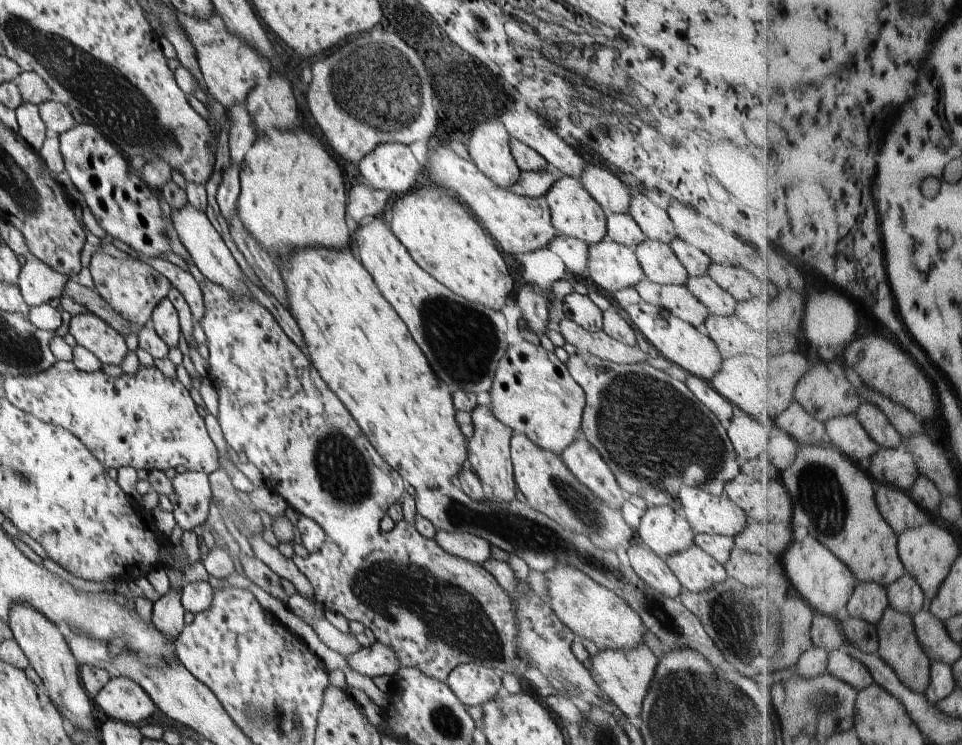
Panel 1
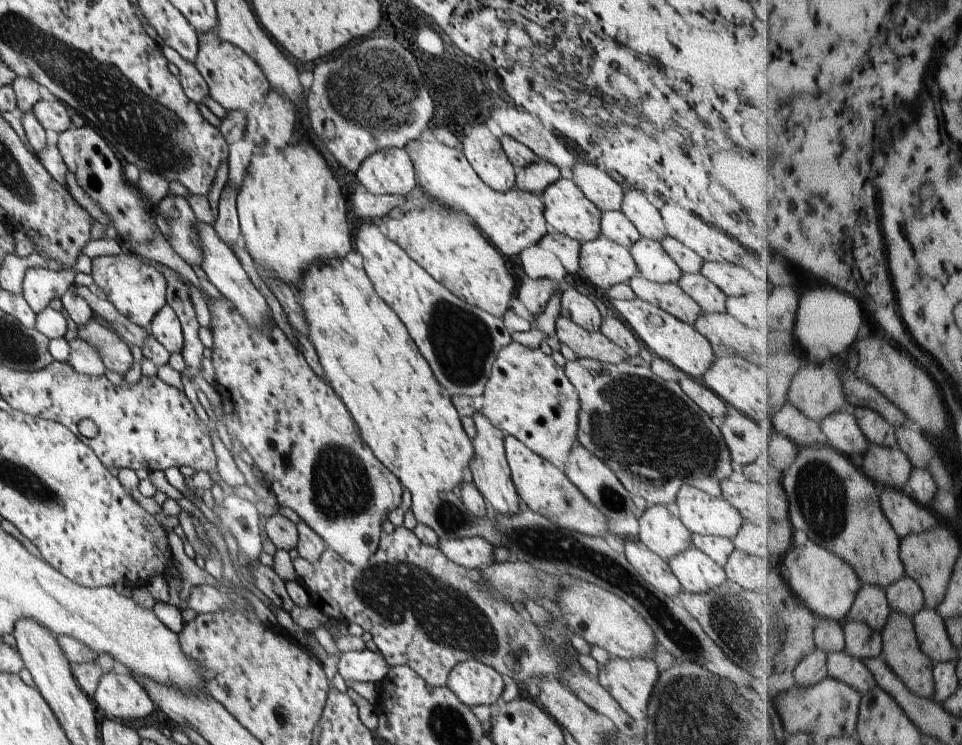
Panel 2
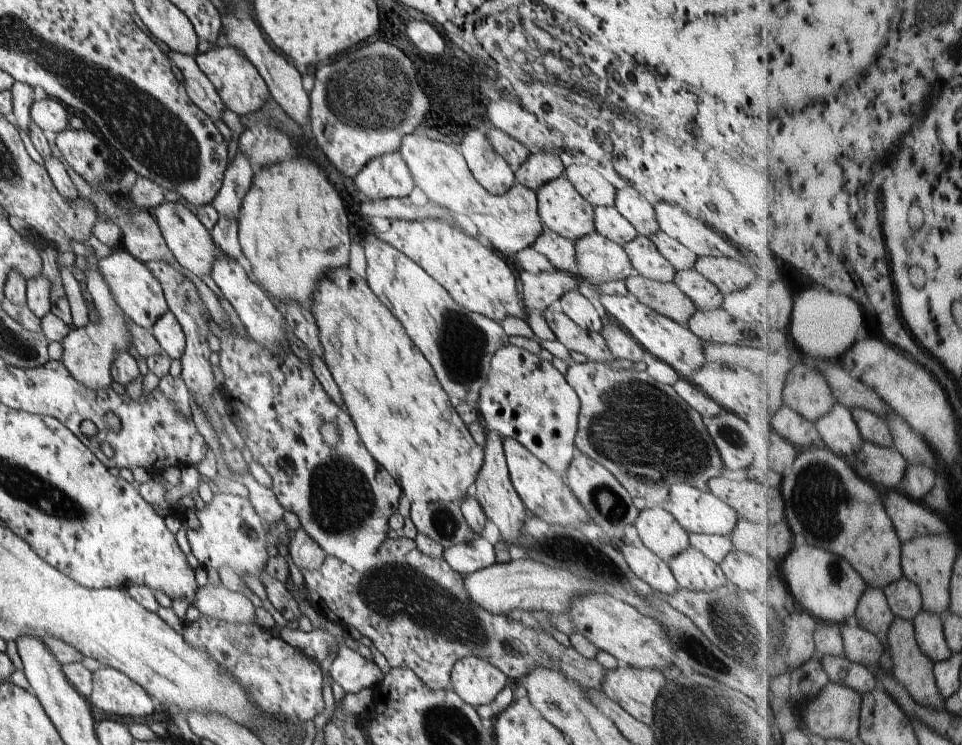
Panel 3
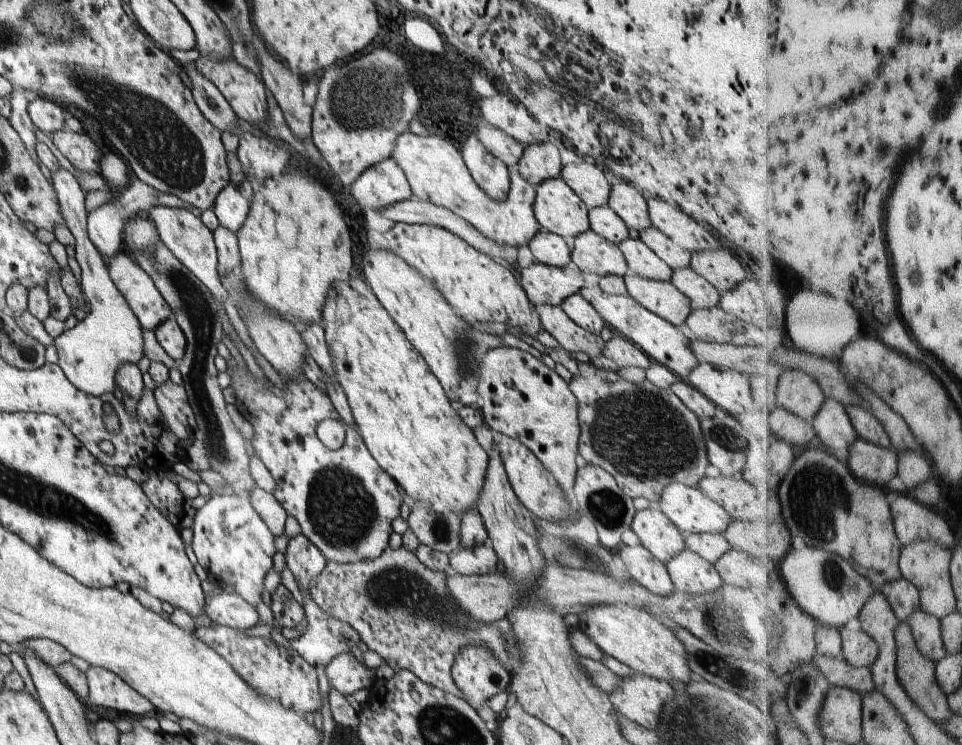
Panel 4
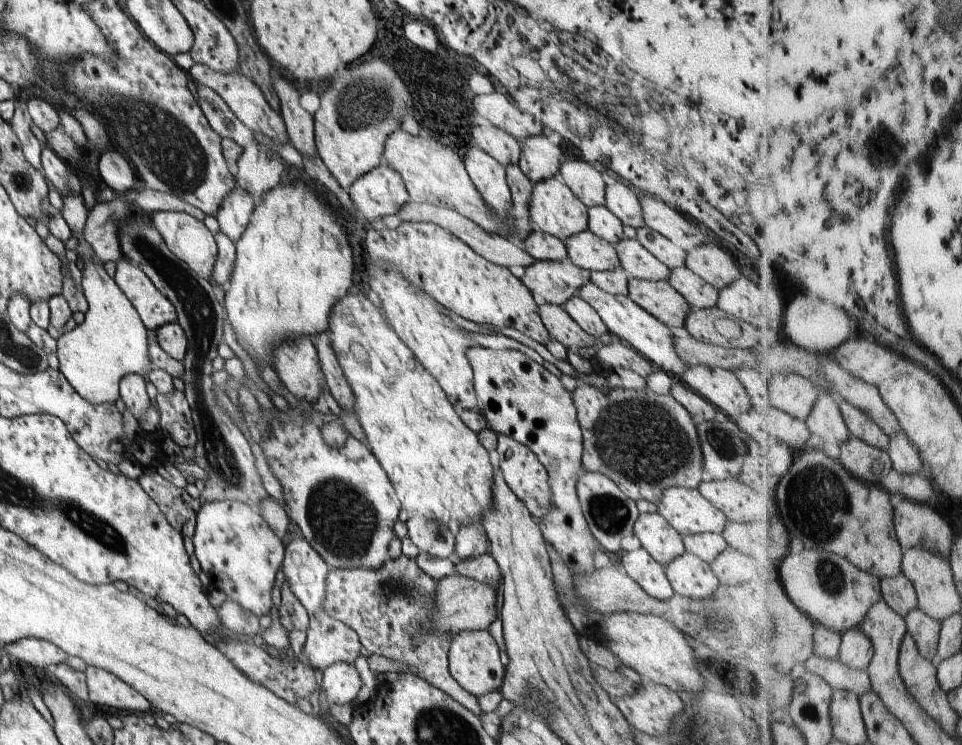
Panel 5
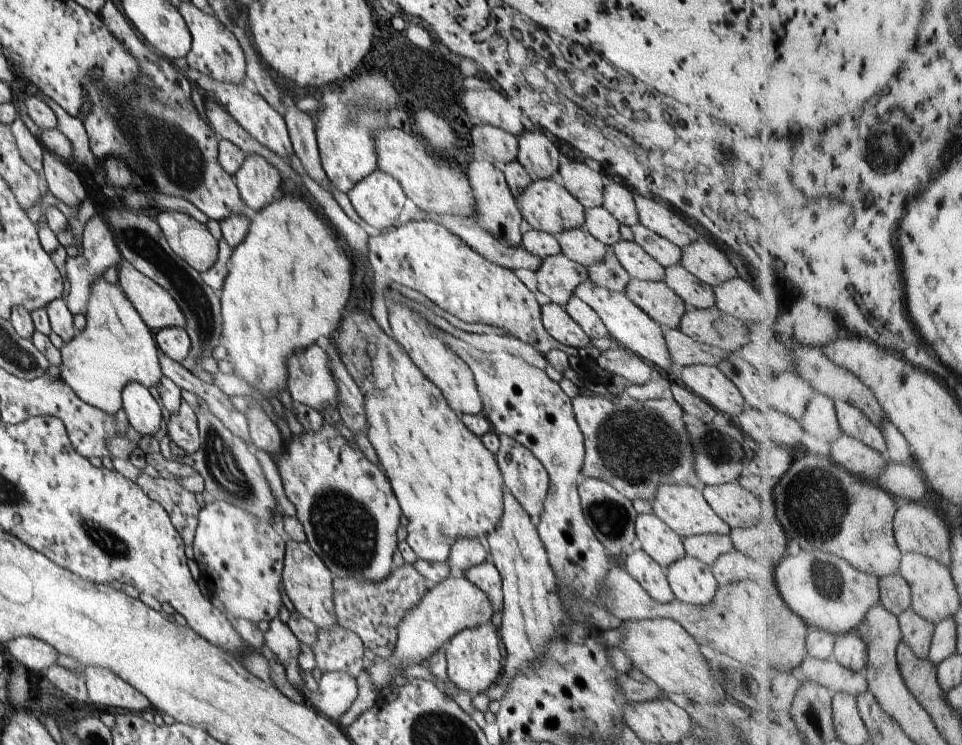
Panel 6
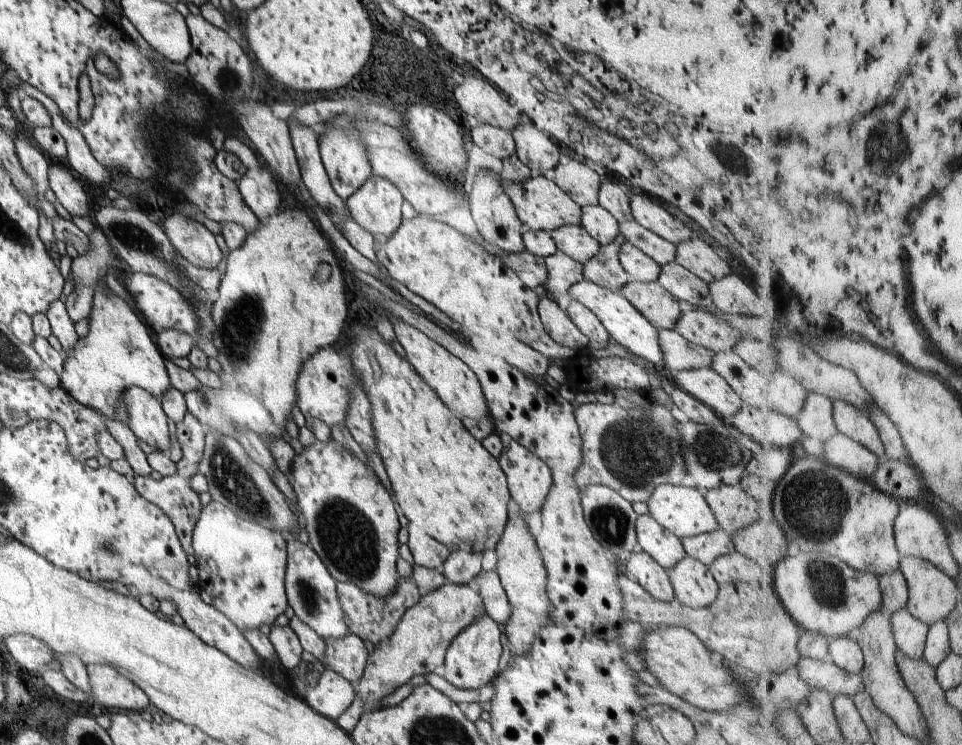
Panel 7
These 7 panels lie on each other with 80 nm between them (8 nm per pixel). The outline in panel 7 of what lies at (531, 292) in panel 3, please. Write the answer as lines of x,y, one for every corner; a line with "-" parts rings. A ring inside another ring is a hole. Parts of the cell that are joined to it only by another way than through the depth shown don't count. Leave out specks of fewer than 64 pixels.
556,252
545,258
547,282
544,286
556,302
560,296
569,294
569,288
585,278
583,264
576,262
567,254

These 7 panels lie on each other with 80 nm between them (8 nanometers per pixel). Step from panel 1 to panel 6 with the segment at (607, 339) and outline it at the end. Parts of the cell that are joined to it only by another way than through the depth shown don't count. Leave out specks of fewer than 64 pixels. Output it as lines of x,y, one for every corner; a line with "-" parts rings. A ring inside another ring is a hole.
548,302
541,306
541,321
552,339
569,346
573,351
592,343
592,339
559,304

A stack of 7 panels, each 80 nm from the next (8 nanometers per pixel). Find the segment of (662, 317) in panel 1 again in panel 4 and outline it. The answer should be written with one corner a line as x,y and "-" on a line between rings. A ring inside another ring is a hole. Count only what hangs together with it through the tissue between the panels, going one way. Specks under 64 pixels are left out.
599,286
583,287
581,295
599,312
603,321
624,338
630,339
646,353
652,362
666,366
676,377
686,380
688,373
699,364
691,349
691,340
671,322
664,320
634,300
630,295
611,295

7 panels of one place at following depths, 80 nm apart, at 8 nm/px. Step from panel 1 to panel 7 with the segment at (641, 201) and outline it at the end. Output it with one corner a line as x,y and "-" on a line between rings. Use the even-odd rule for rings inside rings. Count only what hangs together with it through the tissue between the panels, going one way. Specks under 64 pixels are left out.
602,178
602,183
598,191
599,205
605,208
619,223
632,221
630,192
623,184
616,184
612,180
610,182
604,182
604,178

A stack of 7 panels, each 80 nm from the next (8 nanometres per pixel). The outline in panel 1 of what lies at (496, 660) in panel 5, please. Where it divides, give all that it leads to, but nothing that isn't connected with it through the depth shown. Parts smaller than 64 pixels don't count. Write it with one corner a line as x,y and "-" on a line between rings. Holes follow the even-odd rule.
474,662
455,666
445,682
465,707
480,706
503,686
494,670

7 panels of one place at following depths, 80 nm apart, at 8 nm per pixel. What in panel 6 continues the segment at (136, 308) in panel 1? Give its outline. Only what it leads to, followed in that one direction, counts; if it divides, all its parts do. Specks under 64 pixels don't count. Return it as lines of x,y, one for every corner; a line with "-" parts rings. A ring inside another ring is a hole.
122,260
117,268
118,284
150,330
185,328
184,313
162,285
156,284
126,260

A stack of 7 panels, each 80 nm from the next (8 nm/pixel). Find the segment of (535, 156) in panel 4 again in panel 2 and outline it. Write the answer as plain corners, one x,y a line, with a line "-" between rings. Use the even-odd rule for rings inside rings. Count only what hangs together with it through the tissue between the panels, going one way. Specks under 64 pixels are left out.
539,160
516,171
515,186
520,190
540,195
547,186
560,178
560,169
557,166

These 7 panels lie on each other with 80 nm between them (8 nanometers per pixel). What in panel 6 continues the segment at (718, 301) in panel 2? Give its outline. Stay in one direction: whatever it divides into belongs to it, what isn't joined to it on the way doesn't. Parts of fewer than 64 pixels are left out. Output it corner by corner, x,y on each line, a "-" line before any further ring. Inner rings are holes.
680,263
665,269
664,281
689,309
712,309
716,306
715,292
709,284
702,283

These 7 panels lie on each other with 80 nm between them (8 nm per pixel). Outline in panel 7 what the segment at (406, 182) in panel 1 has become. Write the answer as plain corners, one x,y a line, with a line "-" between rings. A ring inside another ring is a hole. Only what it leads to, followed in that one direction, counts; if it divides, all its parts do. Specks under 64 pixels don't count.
372,175
347,198
352,219
370,234
382,239
401,225
404,195
393,182

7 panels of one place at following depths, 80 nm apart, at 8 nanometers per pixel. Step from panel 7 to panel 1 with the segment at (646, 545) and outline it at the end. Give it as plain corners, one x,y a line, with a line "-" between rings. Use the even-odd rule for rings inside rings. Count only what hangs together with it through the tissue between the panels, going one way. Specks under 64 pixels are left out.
666,505
648,506
640,517
637,532
650,550
664,560
692,546
695,539
695,532
685,517

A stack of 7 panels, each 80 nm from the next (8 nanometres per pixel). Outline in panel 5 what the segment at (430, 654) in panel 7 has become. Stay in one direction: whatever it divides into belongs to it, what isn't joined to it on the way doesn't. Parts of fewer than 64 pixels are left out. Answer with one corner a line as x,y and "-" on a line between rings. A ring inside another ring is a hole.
456,572
441,578
435,593
435,607
431,613
431,628
433,631
448,631
453,636
463,631
487,630
498,617
496,608
497,588
488,583
481,583
476,579

